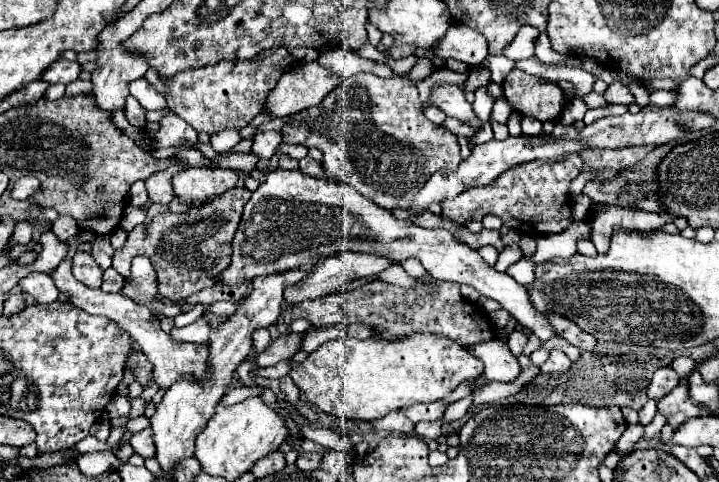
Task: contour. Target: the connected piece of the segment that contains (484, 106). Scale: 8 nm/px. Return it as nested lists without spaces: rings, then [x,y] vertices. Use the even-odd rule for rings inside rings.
[[[478,88],[476,90],[476,100],[474,100],[474,110],[478,112],[478,116],[488,120],[490,112],[492,112],[492,104],[494,104],[494,98],[490,98],[486,88]]]

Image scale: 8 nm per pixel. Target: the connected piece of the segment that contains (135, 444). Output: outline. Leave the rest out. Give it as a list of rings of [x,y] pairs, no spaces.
[[[146,428],[142,432],[134,432],[130,438],[130,446],[134,448],[136,454],[140,454],[142,458],[152,458],[156,454],[154,448],[154,440],[152,440],[152,430]]]

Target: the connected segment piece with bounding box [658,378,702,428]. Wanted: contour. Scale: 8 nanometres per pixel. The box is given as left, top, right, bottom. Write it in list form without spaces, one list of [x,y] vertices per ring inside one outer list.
[[[680,378],[680,384],[662,400],[658,400],[658,412],[662,412],[668,418],[668,424],[672,428],[678,428],[688,418],[700,416],[702,410],[690,400],[690,392],[686,392],[688,380]]]

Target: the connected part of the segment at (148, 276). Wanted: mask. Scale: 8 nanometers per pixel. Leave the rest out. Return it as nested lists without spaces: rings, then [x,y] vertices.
[[[136,256],[132,260],[132,276],[120,290],[134,302],[150,308],[154,314],[162,312],[164,316],[178,316],[180,308],[166,306],[158,302],[158,288],[156,288],[156,272],[152,268],[152,262],[144,256]]]

